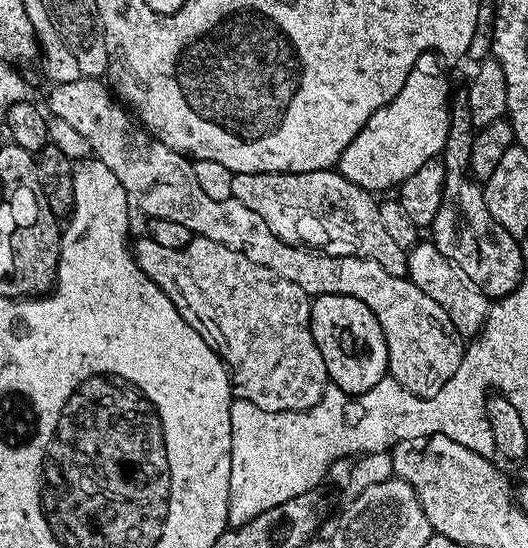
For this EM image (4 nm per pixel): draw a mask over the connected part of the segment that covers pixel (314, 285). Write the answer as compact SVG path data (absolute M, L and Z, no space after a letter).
M80 77L76 82L53 84L49 89L47 112L52 117L66 119L66 123L74 126L92 144L94 156L102 163L106 163L106 167L110 167L114 175L118 175L118 183L128 192L135 208L137 205L145 213L145 218L174 219L174 223L190 227L194 235L214 239L214 243L222 243L239 253L244 253L246 259L254 259L254 263L282 275L282 279L298 283L298 287L302 287L302 291L310 295L318 297L346 295L366 303L366 307L370 307L384 332L388 352L388 373L395 381L402 383L406 391L419 397L438 395L438 391L442 391L442 387L450 383L450 375L458 371L464 358L465 338L461 337L454 323L450 323L450 315L446 315L446 311L442 311L442 307L438 307L438 303L434 303L434 299L430 299L430 295L426 295L426 291L422 291L413 281L408 280L407 276L390 275L390 271L383 269L376 261L369 261L367 257L330 257L307 247L291 245L289 241L283 241L281 237L274 235L274 231L266 227L266 219L262 219L258 211L250 211L246 203L238 203L235 197L225 201L210 199L210 195L205 195L202 187L198 187L194 179L192 161L184 154L166 147L166 143L162 143L147 129L137 124L133 114L113 96L103 80Z

